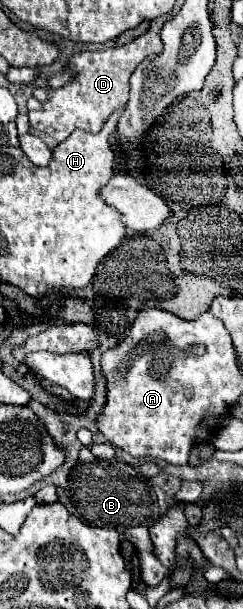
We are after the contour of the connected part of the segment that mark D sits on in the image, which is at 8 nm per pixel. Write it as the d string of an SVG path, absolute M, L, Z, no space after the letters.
M145 32L143 36L135 38L133 42L113 48L113 50L103 50L103 52L81 52L75 54L69 62L67 68L77 70L77 78L61 88L51 90L51 100L43 104L43 110L39 112L29 112L29 122L31 128L51 134L55 140L65 140L73 130L81 128L85 132L97 134L101 132L103 124L109 120L109 116L123 108L129 100L129 78L133 70L149 56L162 52L163 43L159 34L155 32Z

